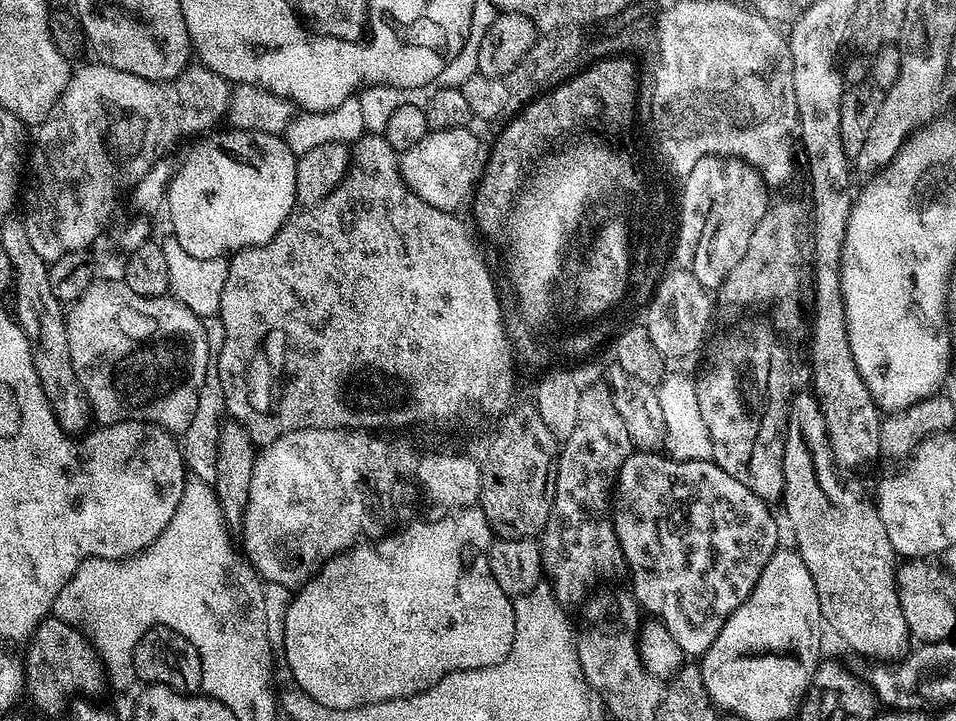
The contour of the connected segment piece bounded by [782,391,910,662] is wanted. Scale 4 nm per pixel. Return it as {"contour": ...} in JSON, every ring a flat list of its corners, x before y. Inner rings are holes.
{"contour":[[797,391,788,409,788,426,784,436,784,494,782,505,788,515,788,524,796,535,795,551,800,553,810,578,814,578,814,590,818,590,820,615,853,648,864,656,873,656,876,662,896,662,909,651,910,633,900,605,896,589,898,557,886,538,886,526,882,526,880,510,871,499,855,496,840,481,832,448,828,445,826,424,822,418,820,403,811,391]]}

